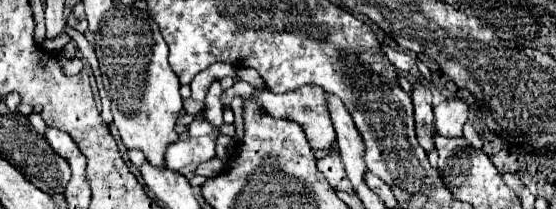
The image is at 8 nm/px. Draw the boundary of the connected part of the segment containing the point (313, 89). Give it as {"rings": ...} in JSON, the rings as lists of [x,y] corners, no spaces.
{"rings":[[[237,79],[231,89],[223,91],[221,103],[223,103],[223,105],[229,105],[235,95],[239,95],[241,99],[255,97],[255,99],[263,105],[263,109],[265,109],[269,115],[273,115],[273,117],[277,117],[277,119],[289,119],[289,121],[299,123],[299,125],[303,127],[305,135],[307,135],[307,141],[309,141],[311,149],[329,149],[329,147],[335,143],[335,129],[333,129],[331,119],[329,119],[329,109],[327,109],[327,103],[325,103],[325,93],[323,93],[323,89],[317,87],[317,85],[305,85],[305,87],[301,87],[301,89],[295,89],[295,91],[287,91],[287,93],[279,93],[279,95],[277,95],[277,93],[267,91],[267,89],[265,89],[265,91],[255,91],[249,83]]]}

